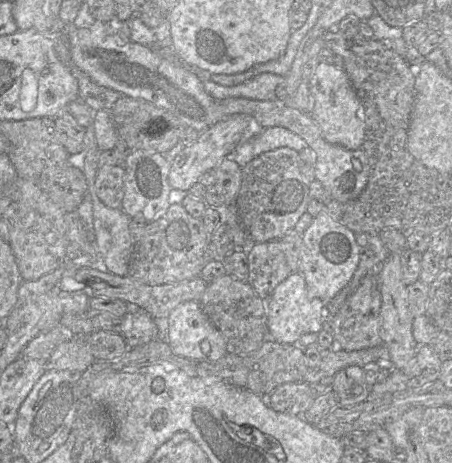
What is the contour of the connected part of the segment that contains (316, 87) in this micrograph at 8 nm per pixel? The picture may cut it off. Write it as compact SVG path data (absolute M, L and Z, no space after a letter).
M319 63L309 82L314 107L310 116L319 125L322 135L331 144L346 149L361 149L365 141L363 106L344 68Z

